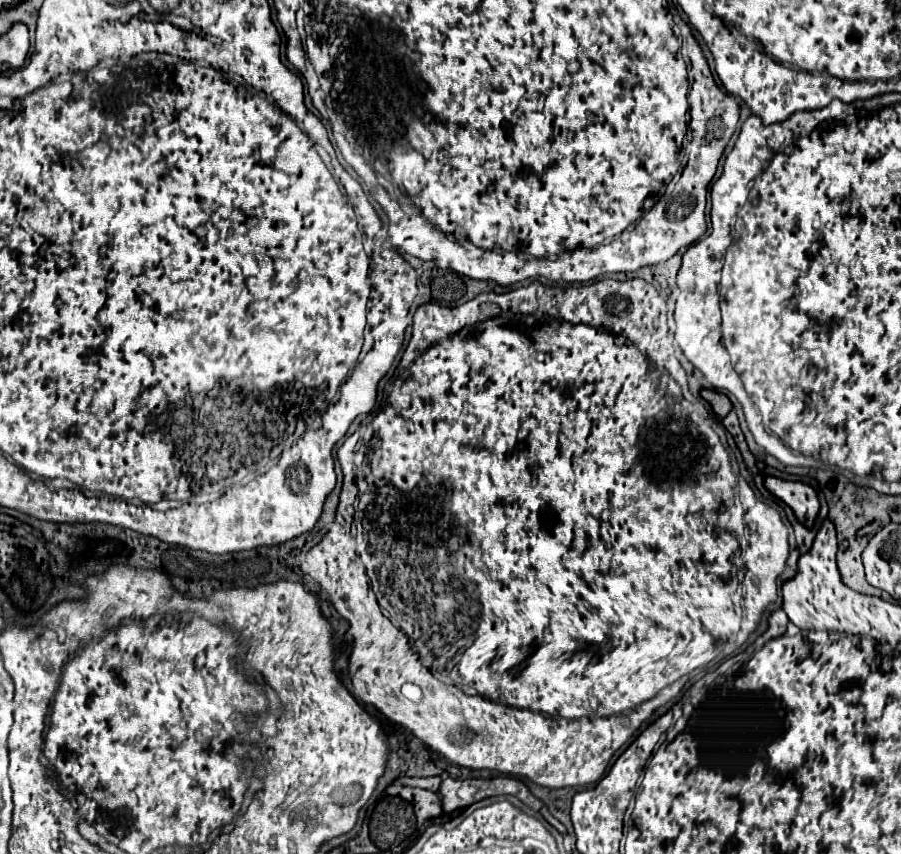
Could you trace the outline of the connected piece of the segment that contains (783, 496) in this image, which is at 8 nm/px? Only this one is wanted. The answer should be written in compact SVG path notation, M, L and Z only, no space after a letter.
M767 477L765 487L775 497L785 501L805 527L813 527L819 513L819 499L811 485L805 485L801 481L783 481L777 477Z

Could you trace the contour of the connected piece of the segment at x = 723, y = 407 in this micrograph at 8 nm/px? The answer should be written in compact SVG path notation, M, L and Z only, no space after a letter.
M703 389L703 391L701 391L701 397L713 407L713 411L715 411L721 419L729 415L729 411L731 411L731 401L727 399L727 395L723 395L723 393L715 391L715 389Z

